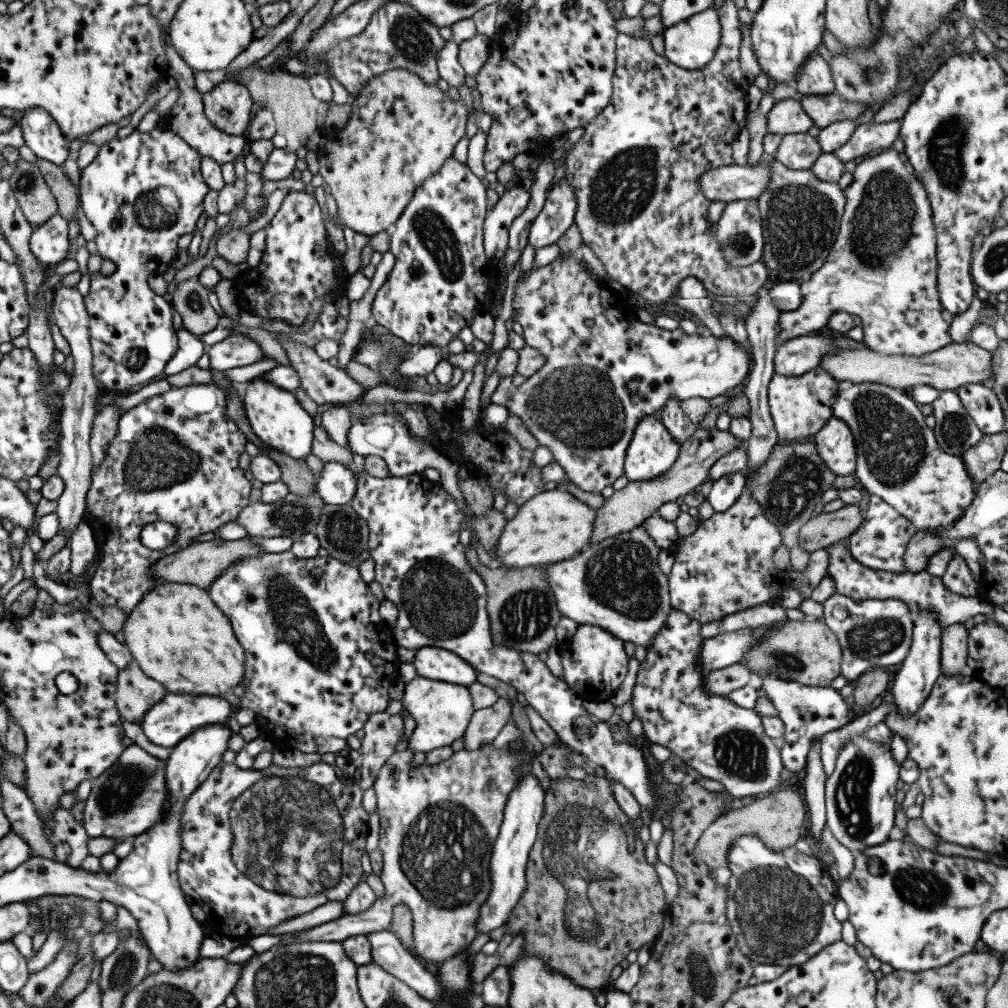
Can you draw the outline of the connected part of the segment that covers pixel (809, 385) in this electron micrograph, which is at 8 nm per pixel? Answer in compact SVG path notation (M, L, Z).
M819 366L801 375L774 374L767 388L767 399L780 443L815 435L832 417L832 403L844 385Z

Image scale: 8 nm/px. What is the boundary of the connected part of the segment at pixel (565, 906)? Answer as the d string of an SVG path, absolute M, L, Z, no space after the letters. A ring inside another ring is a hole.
M590 774L583 780L572 779L571 777L566 777L560 781L550 780L550 786L545 790L544 812L538 826L536 842L532 846L526 866L526 890L520 896L520 900L514 906L514 910L512 910L512 914L505 925L508 926L508 931L514 937L520 932L525 933L525 946L522 952L540 957L543 962L547 963L547 966L587 989L602 987L610 981L613 968L620 965L631 951L638 951L643 945L653 943L661 934L667 913L665 892L654 866L646 861L645 849L642 840L638 837L638 824L636 820L632 821L622 812L614 798L611 786L608 778Z

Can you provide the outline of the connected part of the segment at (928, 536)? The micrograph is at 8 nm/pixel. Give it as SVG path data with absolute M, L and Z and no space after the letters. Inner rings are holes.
M932 530L917 531L906 545L904 552L904 567L906 572L919 573L926 570L928 559L940 550L944 532Z

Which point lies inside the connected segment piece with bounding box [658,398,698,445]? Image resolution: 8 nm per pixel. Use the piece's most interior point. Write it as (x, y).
(672, 416)

